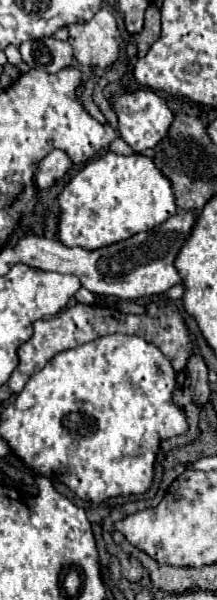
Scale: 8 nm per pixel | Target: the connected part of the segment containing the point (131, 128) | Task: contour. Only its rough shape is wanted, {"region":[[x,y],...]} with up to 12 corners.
{"region":[[152,89],[114,93],[122,139],[156,147],[174,113]]}

